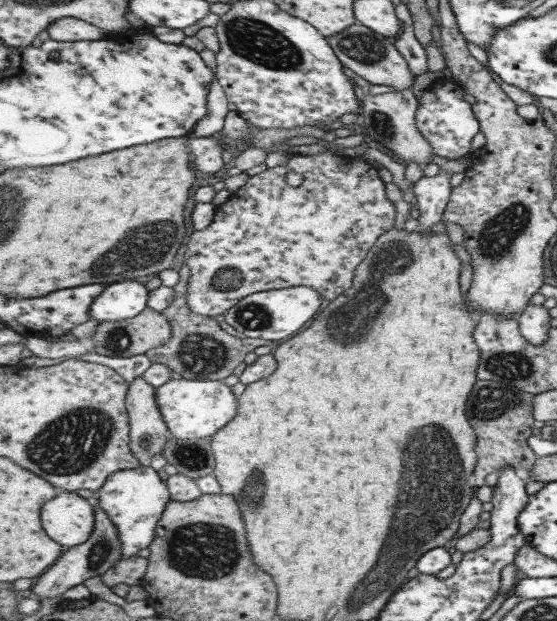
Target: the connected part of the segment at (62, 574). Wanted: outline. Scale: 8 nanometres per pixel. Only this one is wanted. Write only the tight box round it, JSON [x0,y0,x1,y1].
[32,493,123,601]

